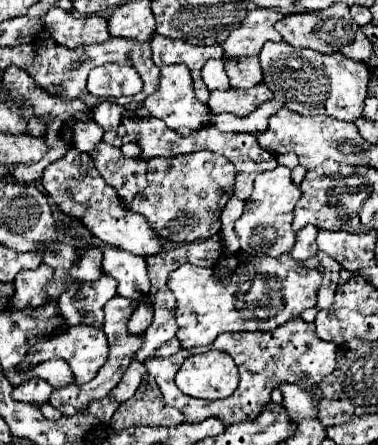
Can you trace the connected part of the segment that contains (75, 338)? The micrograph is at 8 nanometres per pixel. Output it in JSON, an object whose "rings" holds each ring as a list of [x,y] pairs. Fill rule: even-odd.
{"rings":[[[76,325],[76,327],[68,327],[64,333],[48,337],[46,341],[40,341],[34,347],[30,347],[30,353],[26,355],[26,365],[38,365],[46,359],[62,357],[74,373],[74,383],[80,385],[80,383],[88,383],[98,373],[98,369],[108,359],[108,351],[110,351],[108,337],[102,329],[94,329],[90,325]]]}

